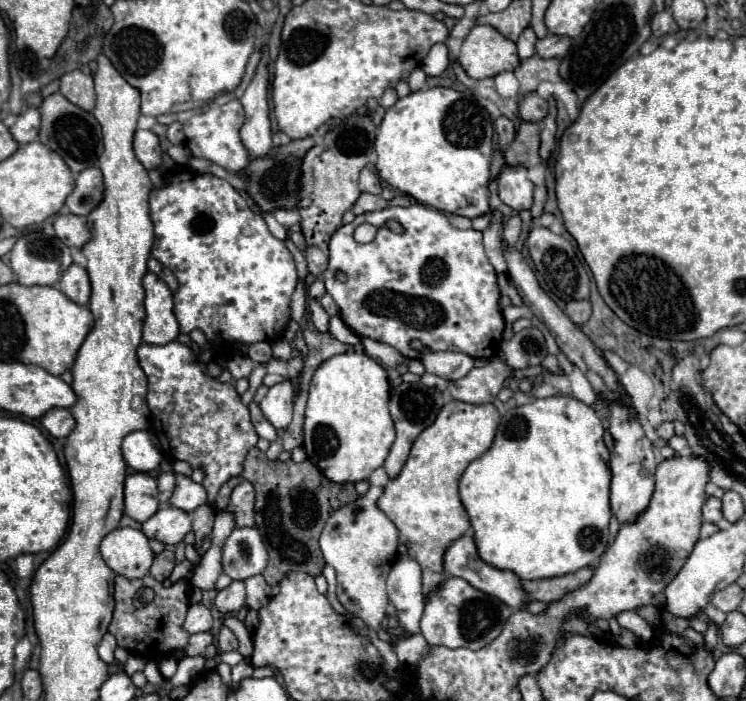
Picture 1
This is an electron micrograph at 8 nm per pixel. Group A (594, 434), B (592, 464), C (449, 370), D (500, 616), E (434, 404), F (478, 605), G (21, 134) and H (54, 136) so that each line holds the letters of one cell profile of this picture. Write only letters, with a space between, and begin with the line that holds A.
A B
C
D F
E
G
H

